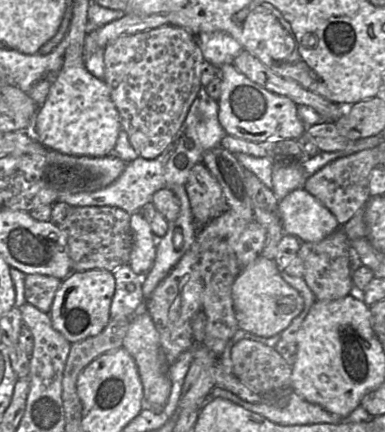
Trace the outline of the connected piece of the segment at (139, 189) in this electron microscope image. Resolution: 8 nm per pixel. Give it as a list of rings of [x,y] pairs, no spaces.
[[[202,86],[192,103],[187,117],[180,130],[165,149],[154,159],[139,156],[127,163],[123,173],[110,185],[93,192],[80,192],[66,196],[62,202],[70,206],[112,206],[118,207],[133,214],[152,201],[154,193],[168,188],[169,185],[185,185],[192,167],[202,162],[205,152],[220,146],[222,139],[227,135],[218,118],[219,105],[209,96]]]

